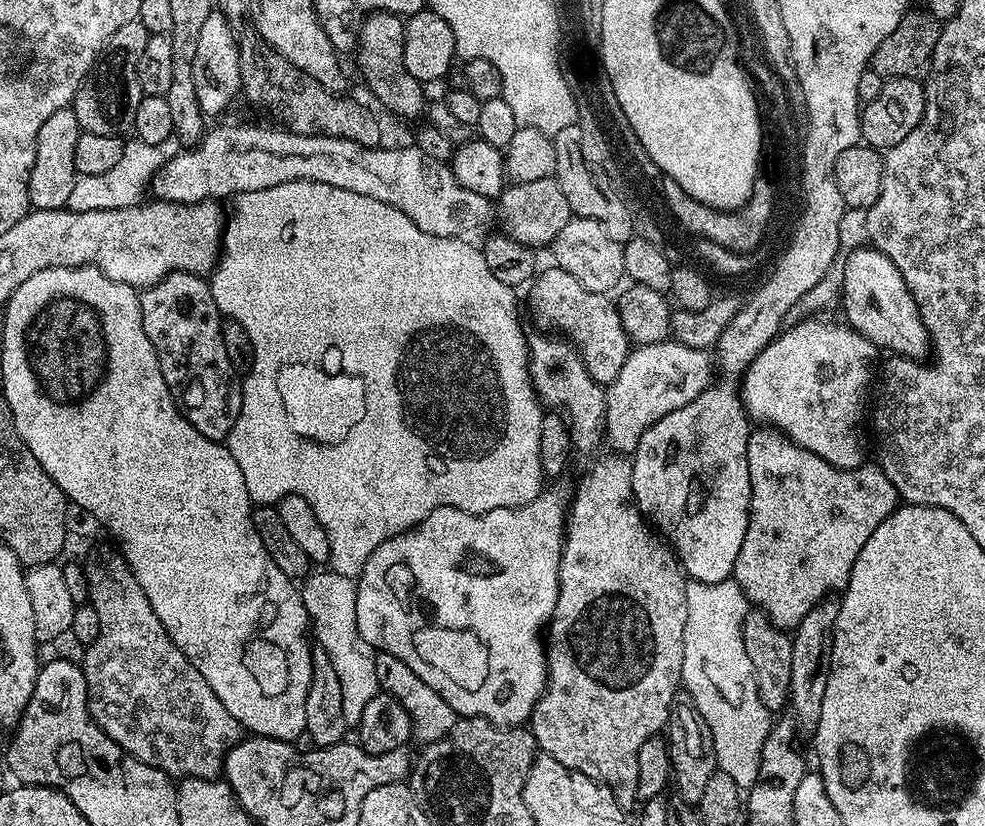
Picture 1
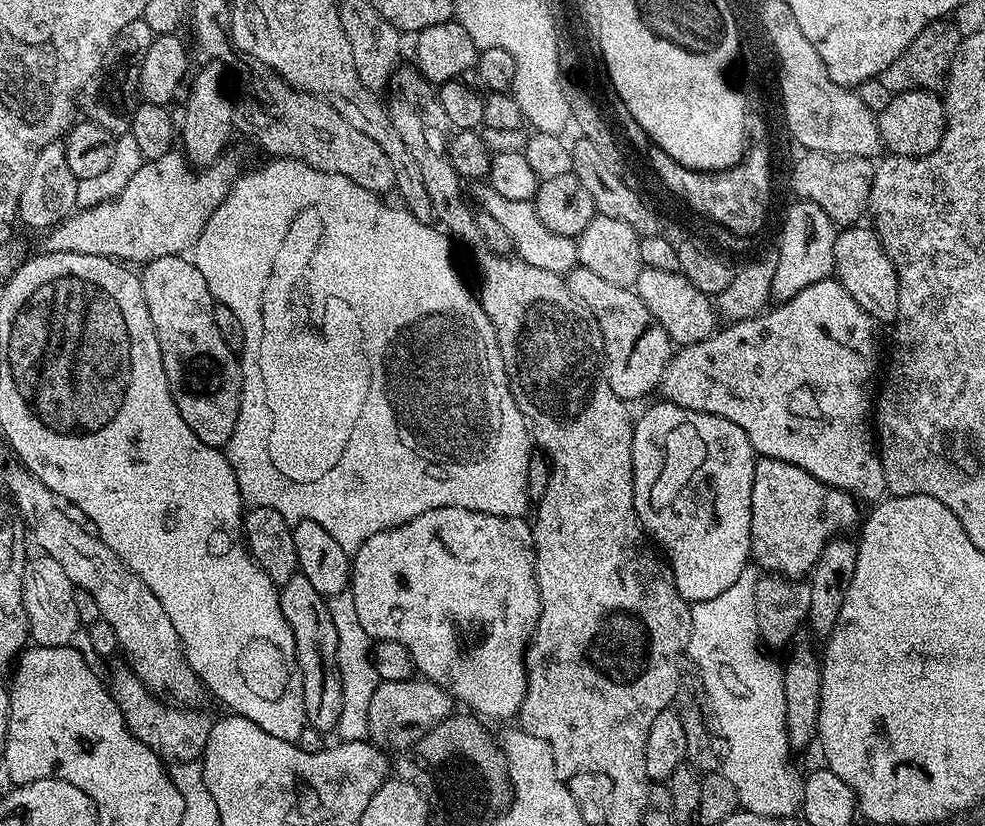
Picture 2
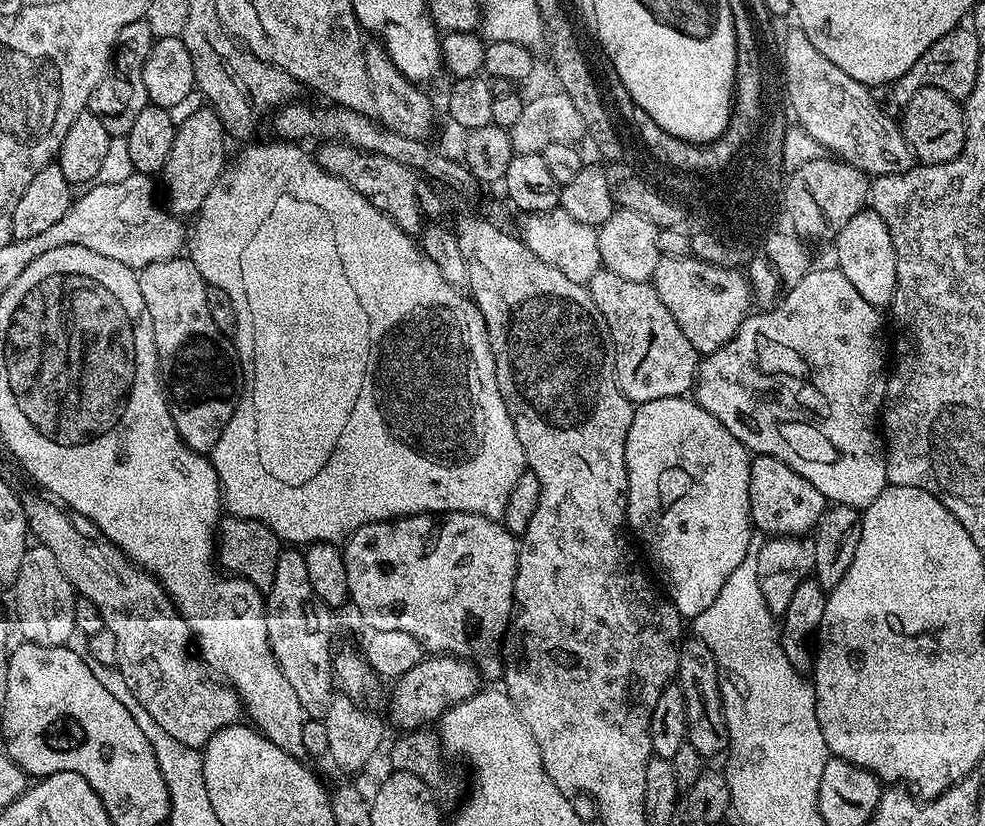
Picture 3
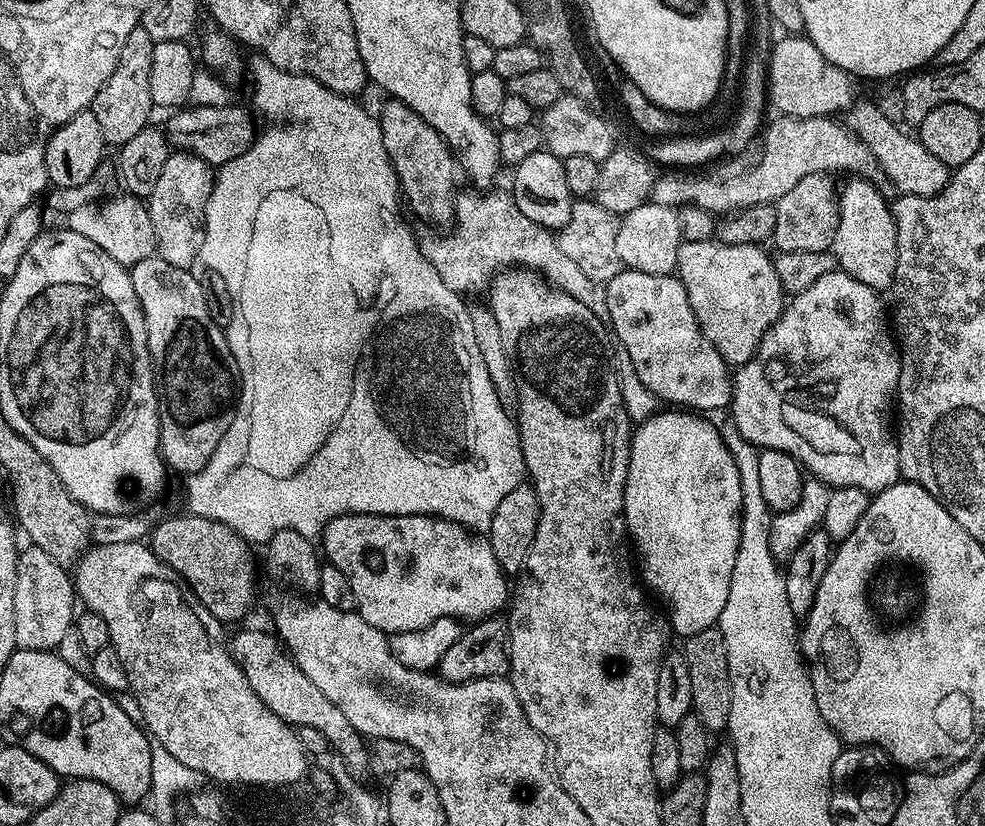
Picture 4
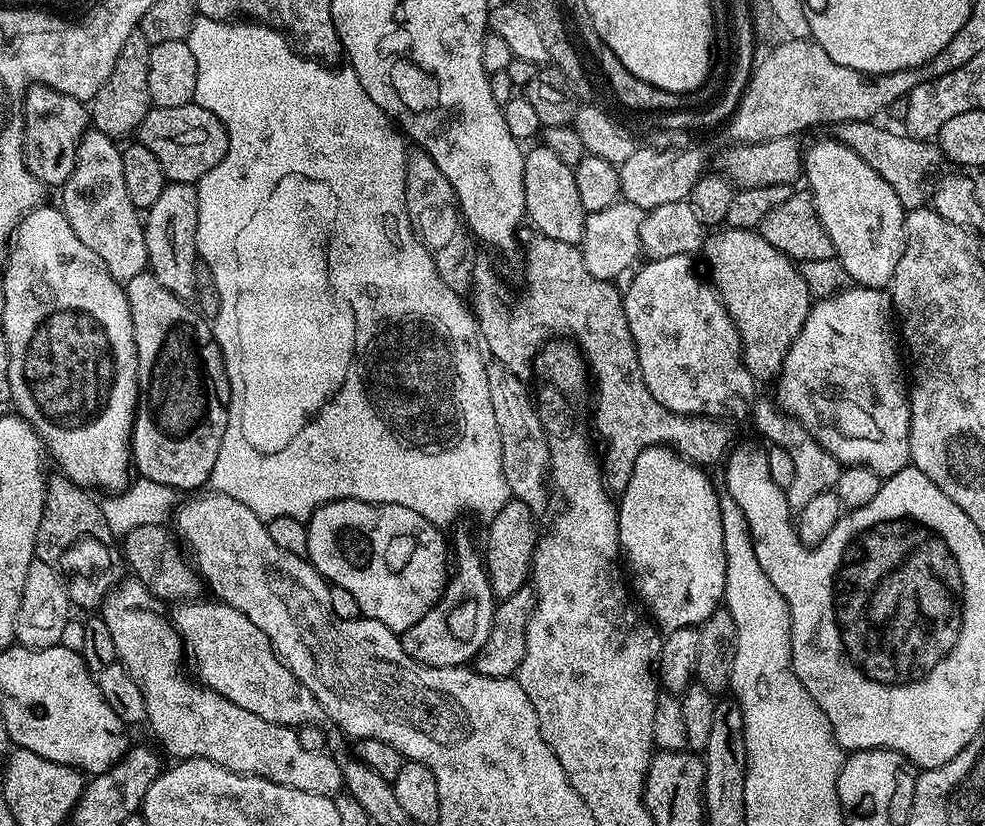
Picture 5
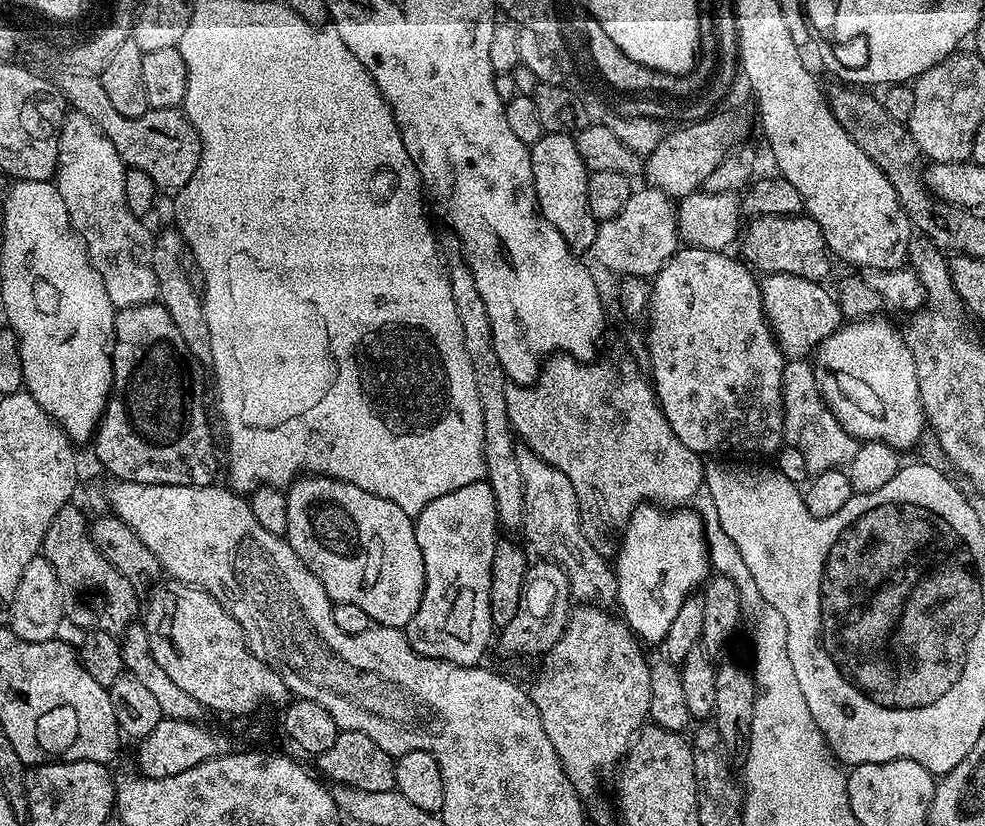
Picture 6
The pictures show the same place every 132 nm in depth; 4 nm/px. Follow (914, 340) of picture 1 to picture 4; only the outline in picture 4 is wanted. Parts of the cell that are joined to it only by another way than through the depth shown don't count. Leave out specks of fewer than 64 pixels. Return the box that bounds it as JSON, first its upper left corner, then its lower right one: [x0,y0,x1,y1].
[832,178,896,290]

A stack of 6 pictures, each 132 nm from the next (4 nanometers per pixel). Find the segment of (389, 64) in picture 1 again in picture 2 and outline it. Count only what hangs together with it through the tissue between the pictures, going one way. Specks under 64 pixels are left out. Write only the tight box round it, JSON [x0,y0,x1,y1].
[386,67,478,245]

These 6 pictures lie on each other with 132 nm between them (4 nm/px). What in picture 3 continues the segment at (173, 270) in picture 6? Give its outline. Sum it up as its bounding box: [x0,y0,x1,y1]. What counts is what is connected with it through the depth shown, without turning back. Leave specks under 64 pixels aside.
[162,106,226,218]

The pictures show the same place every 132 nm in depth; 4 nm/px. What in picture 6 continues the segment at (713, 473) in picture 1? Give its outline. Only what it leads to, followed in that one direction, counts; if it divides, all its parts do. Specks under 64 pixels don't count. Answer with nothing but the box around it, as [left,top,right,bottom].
[614,502,710,645]

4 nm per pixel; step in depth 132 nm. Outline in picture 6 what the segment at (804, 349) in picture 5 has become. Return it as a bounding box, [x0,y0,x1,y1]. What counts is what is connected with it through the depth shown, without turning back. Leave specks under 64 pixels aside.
[814,314,926,450]

